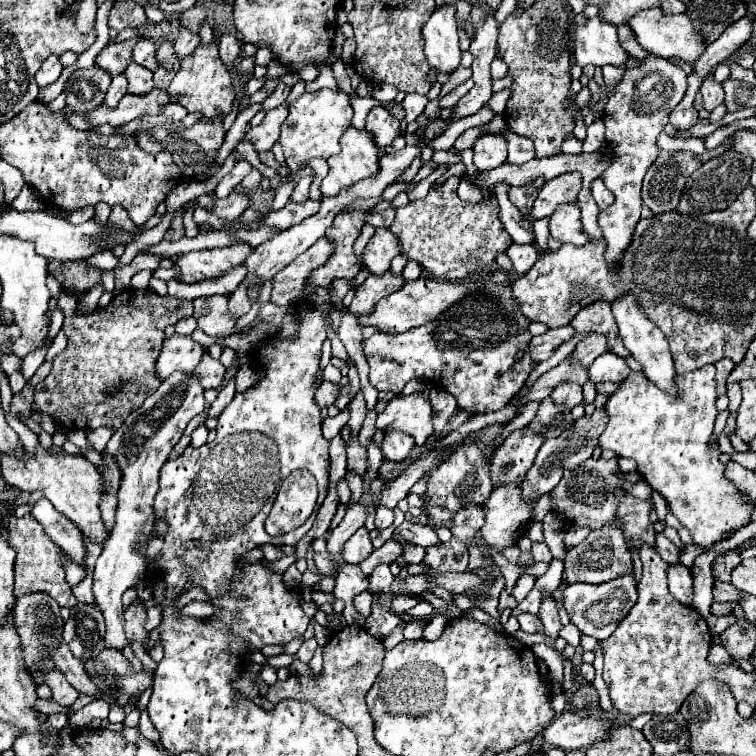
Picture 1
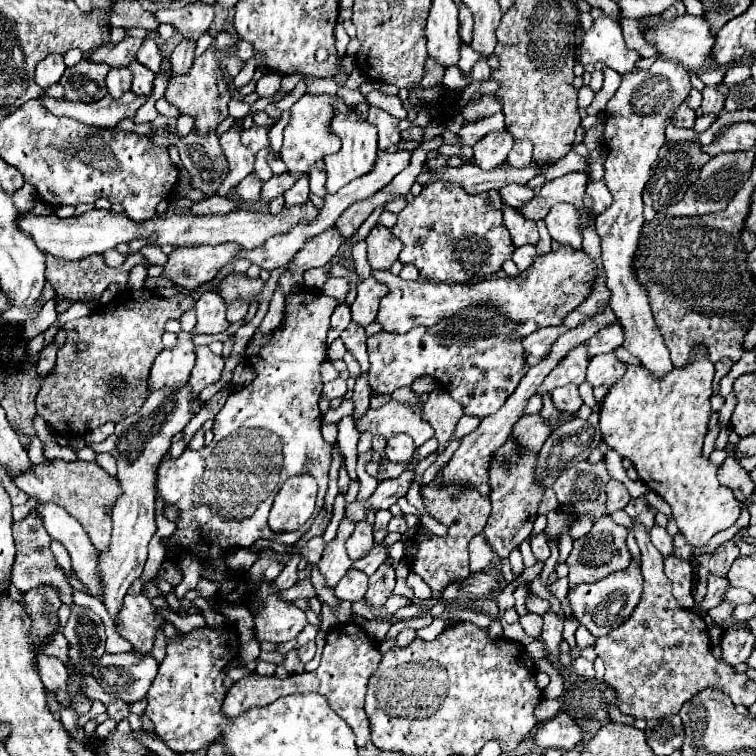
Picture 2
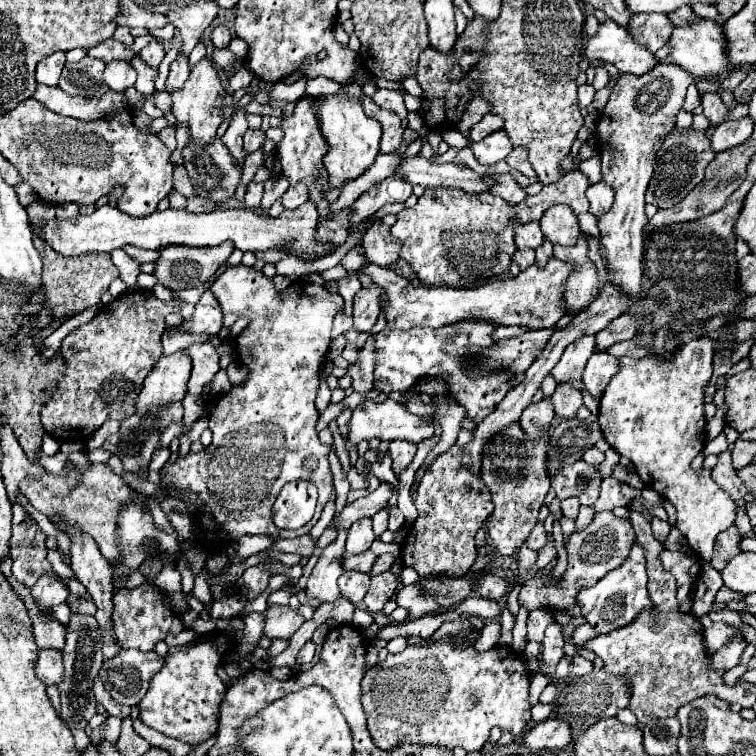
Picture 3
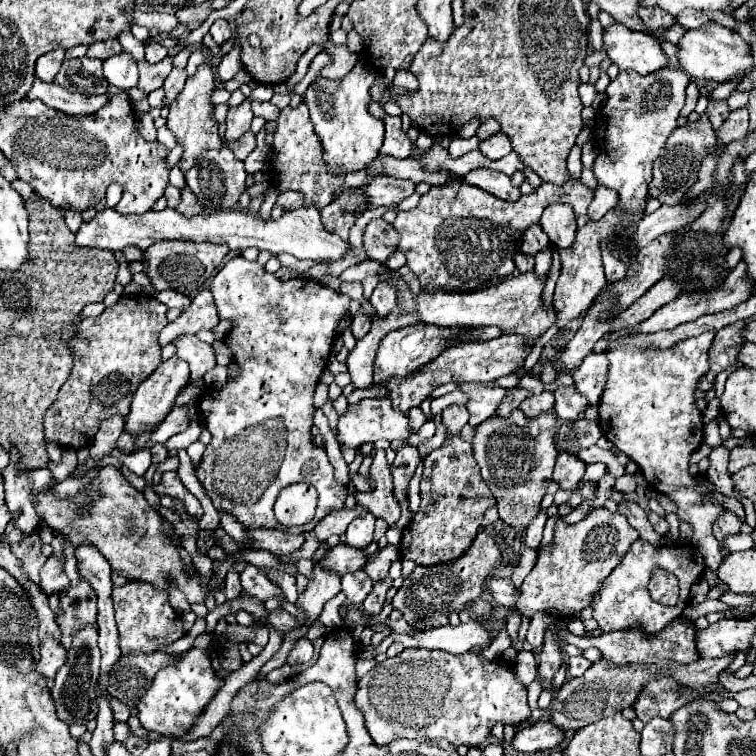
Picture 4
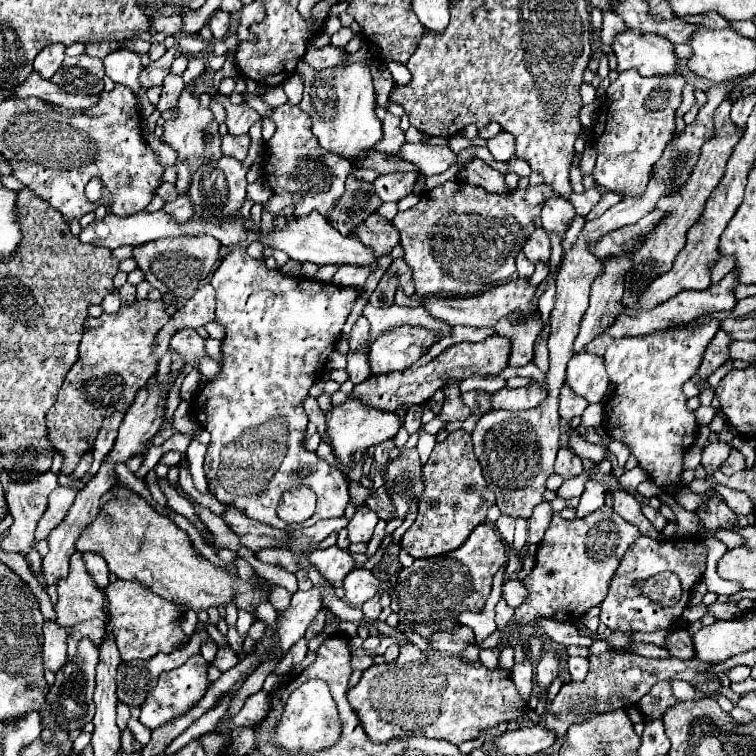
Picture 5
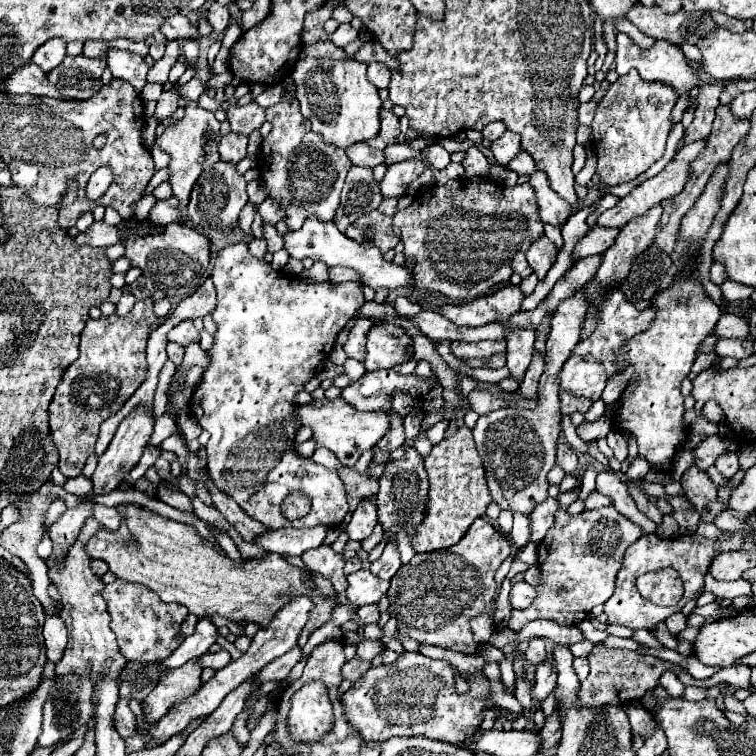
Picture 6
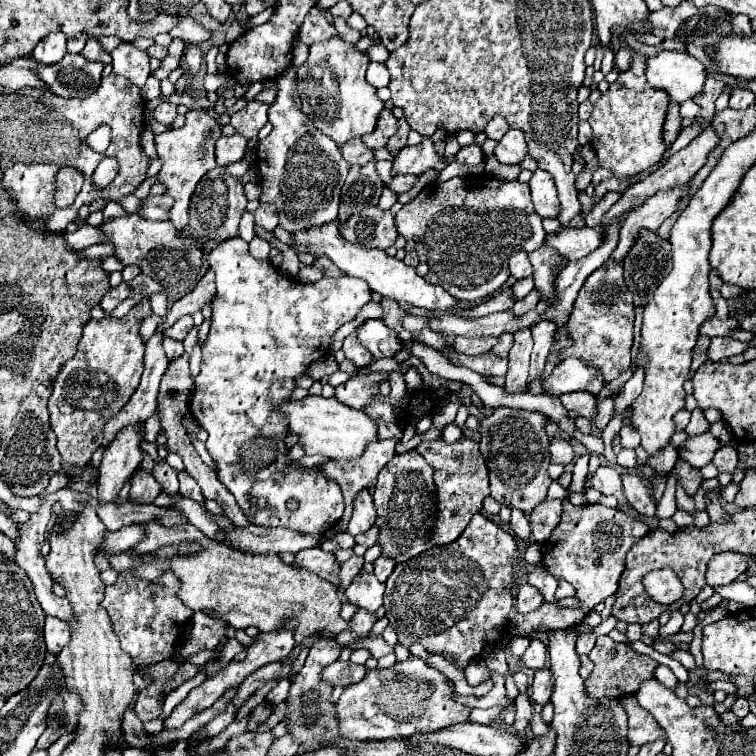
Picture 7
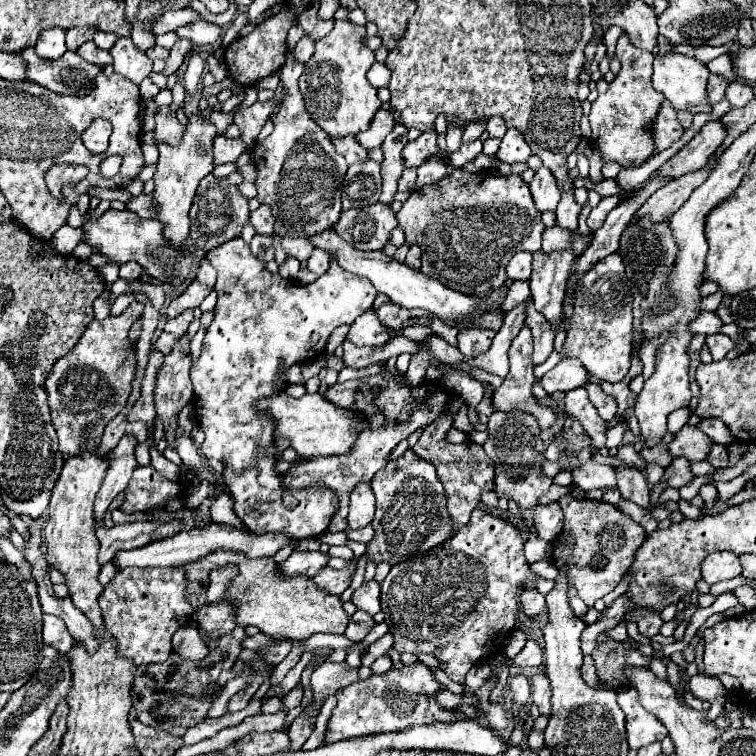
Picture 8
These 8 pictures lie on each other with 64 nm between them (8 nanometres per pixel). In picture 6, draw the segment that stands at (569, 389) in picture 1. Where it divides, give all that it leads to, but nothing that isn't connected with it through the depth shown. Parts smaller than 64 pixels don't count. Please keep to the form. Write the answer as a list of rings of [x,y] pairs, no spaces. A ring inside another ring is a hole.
[[[560,392],[560,404],[562,404],[562,408],[560,408],[562,414],[572,414],[572,412],[584,414],[592,406],[592,402],[588,398],[578,398],[570,392]]]

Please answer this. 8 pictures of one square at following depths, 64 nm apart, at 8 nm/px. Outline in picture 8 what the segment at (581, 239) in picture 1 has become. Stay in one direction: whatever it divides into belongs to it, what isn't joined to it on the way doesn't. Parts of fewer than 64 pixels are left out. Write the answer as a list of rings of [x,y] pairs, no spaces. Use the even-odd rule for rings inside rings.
[[[540,168],[532,182],[530,182],[530,192],[536,204],[538,212],[554,212],[560,200],[560,190],[556,186],[556,178],[548,168]]]

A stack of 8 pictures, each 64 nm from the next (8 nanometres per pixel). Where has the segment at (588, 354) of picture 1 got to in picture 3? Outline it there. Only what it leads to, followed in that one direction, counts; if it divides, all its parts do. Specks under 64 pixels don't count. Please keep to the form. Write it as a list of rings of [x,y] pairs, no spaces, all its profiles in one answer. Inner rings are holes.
[[[630,314],[618,316],[604,330],[600,330],[596,334],[596,350],[606,352],[612,344],[622,342],[622,340],[630,340],[634,336],[636,328],[638,328],[638,320],[634,320],[634,316],[630,316]]]

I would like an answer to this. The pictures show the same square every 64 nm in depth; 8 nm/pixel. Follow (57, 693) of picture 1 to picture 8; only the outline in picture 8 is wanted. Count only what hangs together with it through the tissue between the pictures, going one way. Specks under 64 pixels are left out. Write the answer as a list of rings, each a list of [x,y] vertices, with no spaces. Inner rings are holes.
[[[44,614],[44,642],[52,648],[56,648],[58,652],[68,652],[74,646],[74,638],[70,636],[70,632],[66,630],[66,624],[62,618],[58,616],[50,616]]]

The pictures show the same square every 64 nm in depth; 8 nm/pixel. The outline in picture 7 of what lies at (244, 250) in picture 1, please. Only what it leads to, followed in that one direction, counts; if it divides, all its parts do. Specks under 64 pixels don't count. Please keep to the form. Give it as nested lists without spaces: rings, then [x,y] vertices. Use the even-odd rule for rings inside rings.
[[[126,214],[124,218],[114,218],[110,222],[104,222],[102,224],[102,230],[106,232],[106,236],[110,238],[108,242],[114,244],[116,248],[116,258],[124,264],[124,266],[130,266],[130,264],[136,264],[144,274],[148,274],[150,278],[154,278],[156,282],[160,282],[166,290],[168,296],[186,296],[190,290],[194,290],[194,286],[200,282],[200,278],[204,276],[204,250],[202,250],[202,242],[176,230],[172,222],[152,222],[152,220],[146,220],[138,214]]]

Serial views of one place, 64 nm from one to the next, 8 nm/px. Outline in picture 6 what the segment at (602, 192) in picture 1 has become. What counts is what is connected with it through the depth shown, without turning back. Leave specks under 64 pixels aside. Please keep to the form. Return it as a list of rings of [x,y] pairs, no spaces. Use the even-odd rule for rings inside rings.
[[[606,194],[600,202],[598,202],[598,206],[588,214],[588,226],[594,226],[596,224],[596,218],[602,214],[602,212],[606,212],[608,208],[612,208],[612,206],[616,206],[616,202],[618,202],[618,196],[612,196],[612,194]]]

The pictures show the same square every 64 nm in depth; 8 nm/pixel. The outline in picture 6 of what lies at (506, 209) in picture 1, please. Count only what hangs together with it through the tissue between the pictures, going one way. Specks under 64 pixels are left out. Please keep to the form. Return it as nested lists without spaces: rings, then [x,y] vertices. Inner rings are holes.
[[[542,236],[542,238],[538,238],[538,242],[534,242],[530,246],[530,250],[526,254],[528,254],[528,264],[534,268],[534,272],[542,280],[546,276],[546,272],[550,270],[550,266],[554,264],[556,248],[546,236]]]

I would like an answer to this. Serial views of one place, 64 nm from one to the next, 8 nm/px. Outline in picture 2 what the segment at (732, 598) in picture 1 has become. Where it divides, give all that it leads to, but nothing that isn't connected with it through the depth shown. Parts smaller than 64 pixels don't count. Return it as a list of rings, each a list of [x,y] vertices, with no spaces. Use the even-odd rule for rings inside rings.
[[[710,574],[710,578],[708,578],[708,594],[702,600],[702,608],[696,608],[696,612],[702,614],[702,610],[710,610],[712,606],[718,606],[724,600],[724,594],[726,594],[728,588],[730,588],[730,582],[726,578],[718,578],[718,576]]]

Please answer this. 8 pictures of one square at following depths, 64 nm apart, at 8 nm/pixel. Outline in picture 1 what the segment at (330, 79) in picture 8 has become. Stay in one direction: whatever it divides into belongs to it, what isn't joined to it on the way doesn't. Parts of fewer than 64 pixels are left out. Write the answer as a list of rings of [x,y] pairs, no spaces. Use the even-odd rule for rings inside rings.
[[[348,128],[340,140],[340,154],[328,158],[328,176],[322,180],[322,196],[338,196],[340,190],[378,172],[376,144],[368,130]]]

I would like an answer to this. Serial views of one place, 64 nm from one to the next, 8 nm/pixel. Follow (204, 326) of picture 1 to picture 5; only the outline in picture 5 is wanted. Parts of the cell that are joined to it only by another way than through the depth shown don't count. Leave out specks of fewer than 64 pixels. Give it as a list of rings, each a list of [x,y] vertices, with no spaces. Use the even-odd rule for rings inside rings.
[[[206,284],[204,288],[200,288],[170,320],[168,324],[158,332],[156,340],[154,340],[154,354],[158,358],[164,356],[164,352],[170,346],[170,338],[174,332],[184,330],[184,328],[200,328],[206,326],[208,322],[214,322],[214,306],[216,306],[216,298],[214,298],[214,288],[210,284]]]

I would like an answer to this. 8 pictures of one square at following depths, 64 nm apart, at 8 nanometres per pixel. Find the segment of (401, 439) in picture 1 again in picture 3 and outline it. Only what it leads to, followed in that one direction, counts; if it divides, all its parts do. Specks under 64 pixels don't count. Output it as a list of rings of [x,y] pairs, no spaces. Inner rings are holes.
[[[402,440],[390,442],[388,452],[392,456],[392,470],[396,472],[396,476],[400,476],[406,470],[406,466],[412,462],[412,458],[416,454],[416,444],[402,442]]]

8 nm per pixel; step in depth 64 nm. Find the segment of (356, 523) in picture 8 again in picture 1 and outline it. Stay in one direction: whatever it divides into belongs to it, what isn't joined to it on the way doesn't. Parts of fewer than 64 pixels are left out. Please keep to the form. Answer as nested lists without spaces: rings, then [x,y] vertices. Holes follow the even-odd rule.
[[[362,528],[362,530],[356,530],[356,534],[346,542],[346,546],[342,548],[342,558],[346,558],[348,564],[360,564],[372,554],[372,550],[374,548],[372,548],[370,536],[366,528]]]

